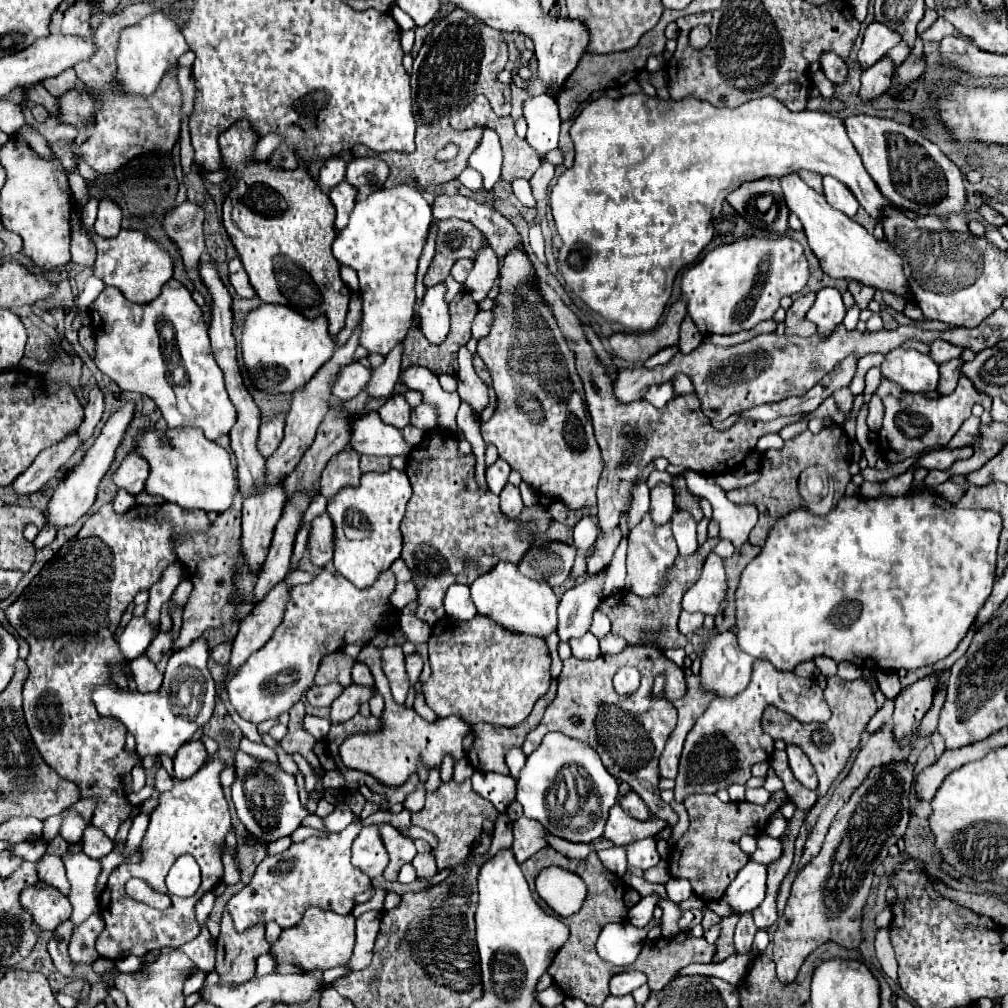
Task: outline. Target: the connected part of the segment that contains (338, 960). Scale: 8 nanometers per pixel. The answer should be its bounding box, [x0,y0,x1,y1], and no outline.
[270,908,354,972]

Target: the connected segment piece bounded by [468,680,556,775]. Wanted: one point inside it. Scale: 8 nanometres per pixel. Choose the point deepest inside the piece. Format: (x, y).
(491, 743)

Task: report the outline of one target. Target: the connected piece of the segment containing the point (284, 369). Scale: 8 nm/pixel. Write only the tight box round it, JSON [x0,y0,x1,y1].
[242,304,334,394]

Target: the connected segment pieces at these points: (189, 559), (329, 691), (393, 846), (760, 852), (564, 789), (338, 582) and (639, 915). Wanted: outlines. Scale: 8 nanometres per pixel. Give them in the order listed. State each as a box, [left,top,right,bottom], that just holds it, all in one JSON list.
[[174,492,262,648],[306,682,344,706],[380,824,416,880],[750,834,782,864],[516,732,618,844],[226,568,394,722],[628,900,654,928]]

